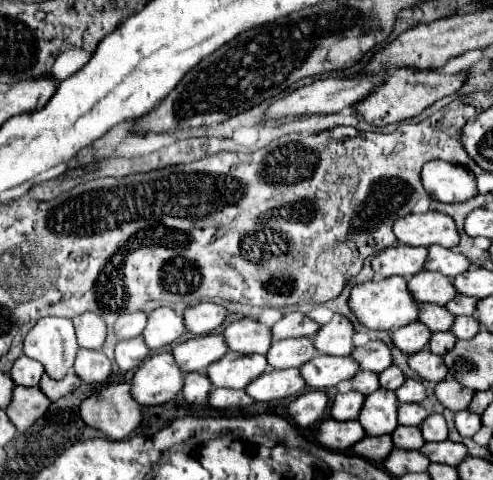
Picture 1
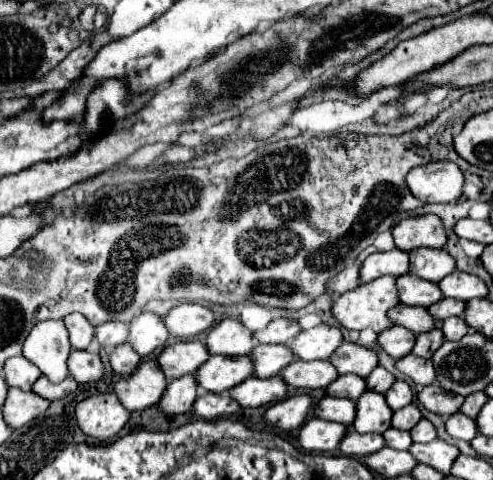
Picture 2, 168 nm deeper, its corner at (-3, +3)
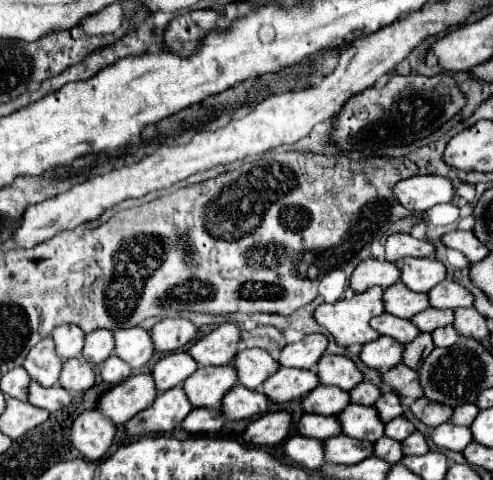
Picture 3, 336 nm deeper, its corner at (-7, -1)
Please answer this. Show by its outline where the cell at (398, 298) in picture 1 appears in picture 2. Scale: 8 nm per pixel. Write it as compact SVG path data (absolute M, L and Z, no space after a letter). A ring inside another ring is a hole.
M383 276L335 298L331 312L341 328L359 332L371 328L379 334L391 328L391 322L387 322L387 310L397 304L395 278Z

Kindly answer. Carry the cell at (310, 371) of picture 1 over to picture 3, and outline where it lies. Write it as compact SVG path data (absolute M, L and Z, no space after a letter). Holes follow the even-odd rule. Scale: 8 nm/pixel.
M281 366L271 378L263 382L263 392L273 402L289 402L301 398L319 386L319 376L315 370L295 370Z

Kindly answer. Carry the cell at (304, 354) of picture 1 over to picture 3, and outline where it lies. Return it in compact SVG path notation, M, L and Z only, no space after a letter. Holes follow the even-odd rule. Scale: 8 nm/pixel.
M259 348L241 350L233 362L239 374L239 384L251 390L259 390L261 384L271 374L275 374L275 370L279 370L279 362L267 350L259 350Z

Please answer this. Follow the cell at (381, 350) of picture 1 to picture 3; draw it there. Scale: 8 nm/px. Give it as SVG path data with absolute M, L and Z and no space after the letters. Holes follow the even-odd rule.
M323 354L321 360L317 362L315 370L321 378L321 384L325 384L325 386L339 386L341 390L351 390L351 388L355 388L355 384L363 382L361 370L347 356Z

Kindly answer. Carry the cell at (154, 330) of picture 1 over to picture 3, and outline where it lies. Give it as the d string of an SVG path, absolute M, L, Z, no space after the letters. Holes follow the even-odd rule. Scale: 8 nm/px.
M133 326L115 332L115 354L123 358L131 368L145 366L155 354L155 344L151 342L151 334L145 328Z

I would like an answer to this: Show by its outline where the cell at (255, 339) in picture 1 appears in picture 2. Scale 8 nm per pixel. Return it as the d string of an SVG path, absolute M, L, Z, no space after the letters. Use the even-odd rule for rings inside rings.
M221 320L203 340L209 354L219 356L245 356L253 350L253 332L247 330L239 320Z

